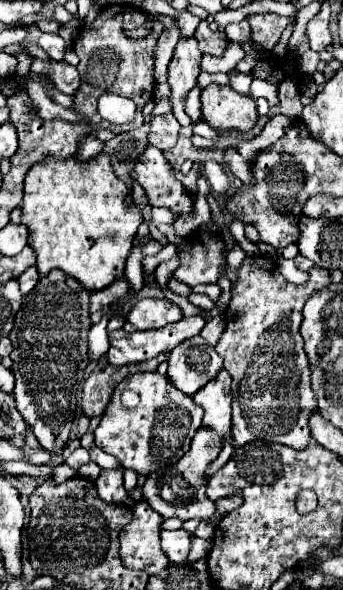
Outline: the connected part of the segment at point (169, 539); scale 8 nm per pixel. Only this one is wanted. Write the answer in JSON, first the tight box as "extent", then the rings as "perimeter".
{"extent":[160,529,190,565],"perimeter":[[[184,529],[162,531],[160,539],[162,539],[162,549],[172,565],[180,565],[186,561],[186,555],[190,551],[190,537]]]}

